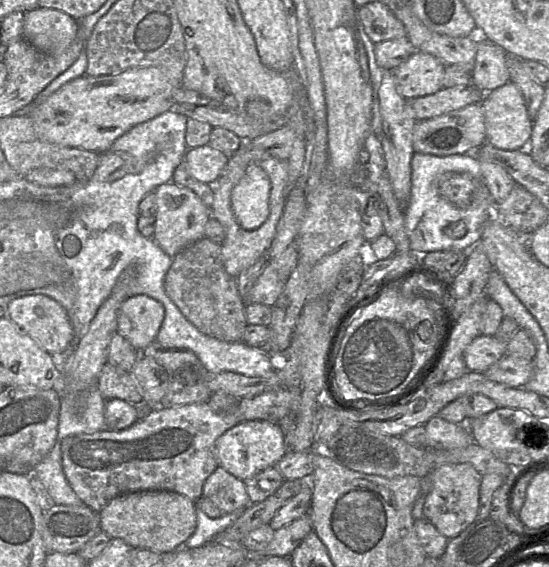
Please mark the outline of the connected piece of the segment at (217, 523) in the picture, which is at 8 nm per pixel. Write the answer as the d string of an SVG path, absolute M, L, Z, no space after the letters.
M197 508L197 526L194 533L174 551L194 548L207 542L213 542L212 539L218 533L232 525L240 513L241 512L234 512L222 514L218 518L210 518L201 509Z

